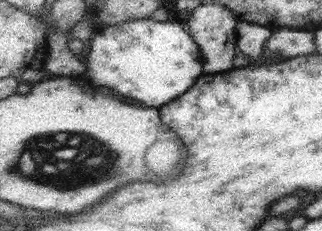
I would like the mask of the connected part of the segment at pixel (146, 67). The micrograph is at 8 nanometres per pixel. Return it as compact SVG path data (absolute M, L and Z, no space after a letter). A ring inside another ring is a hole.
M144 19L122 25L101 26L94 34L92 56L88 56L86 76L96 86L108 86L146 106L164 106L186 94L205 73L203 52L190 32L176 19L156 22Z

